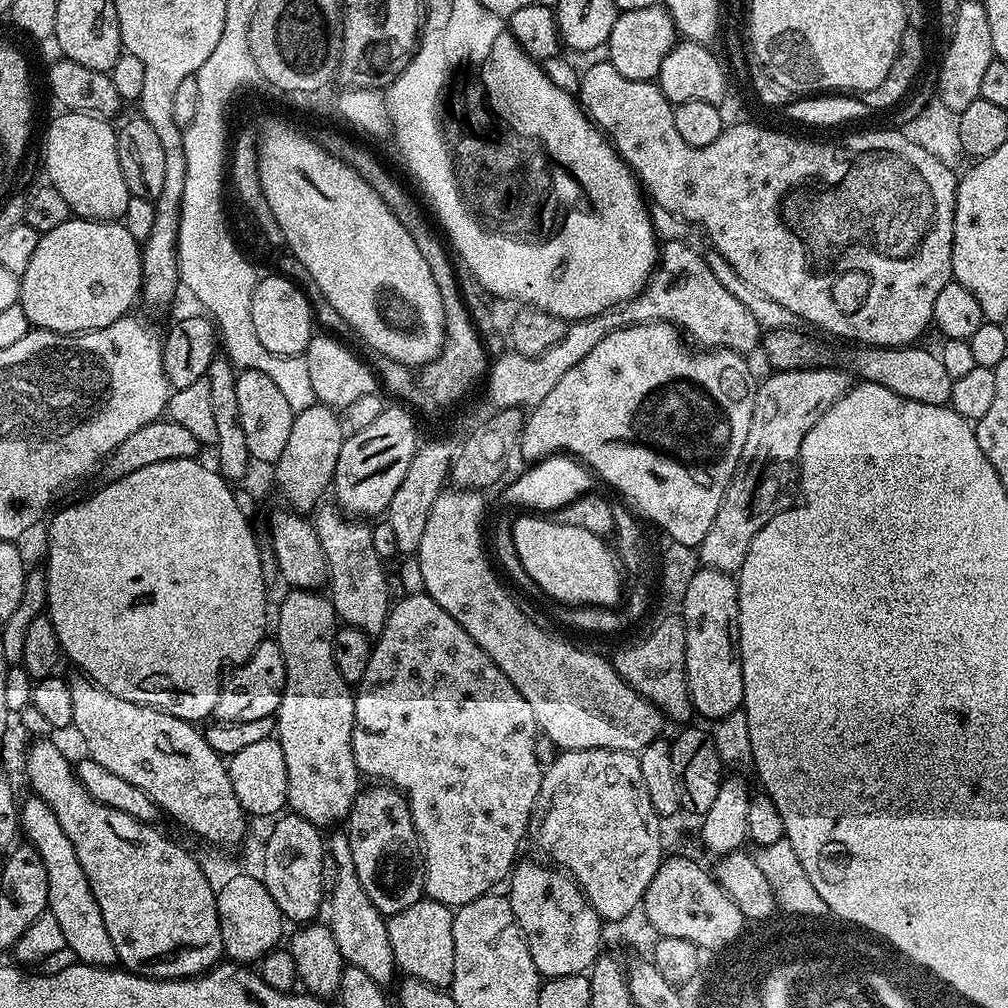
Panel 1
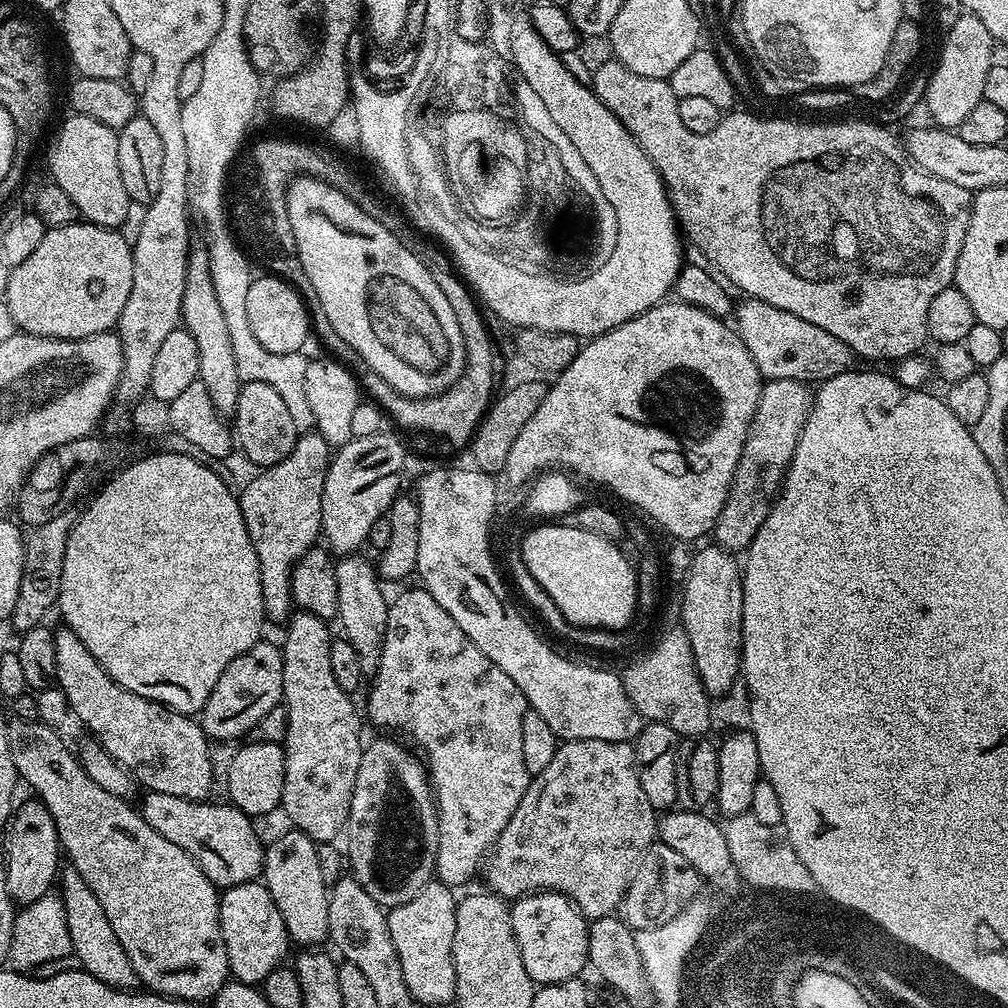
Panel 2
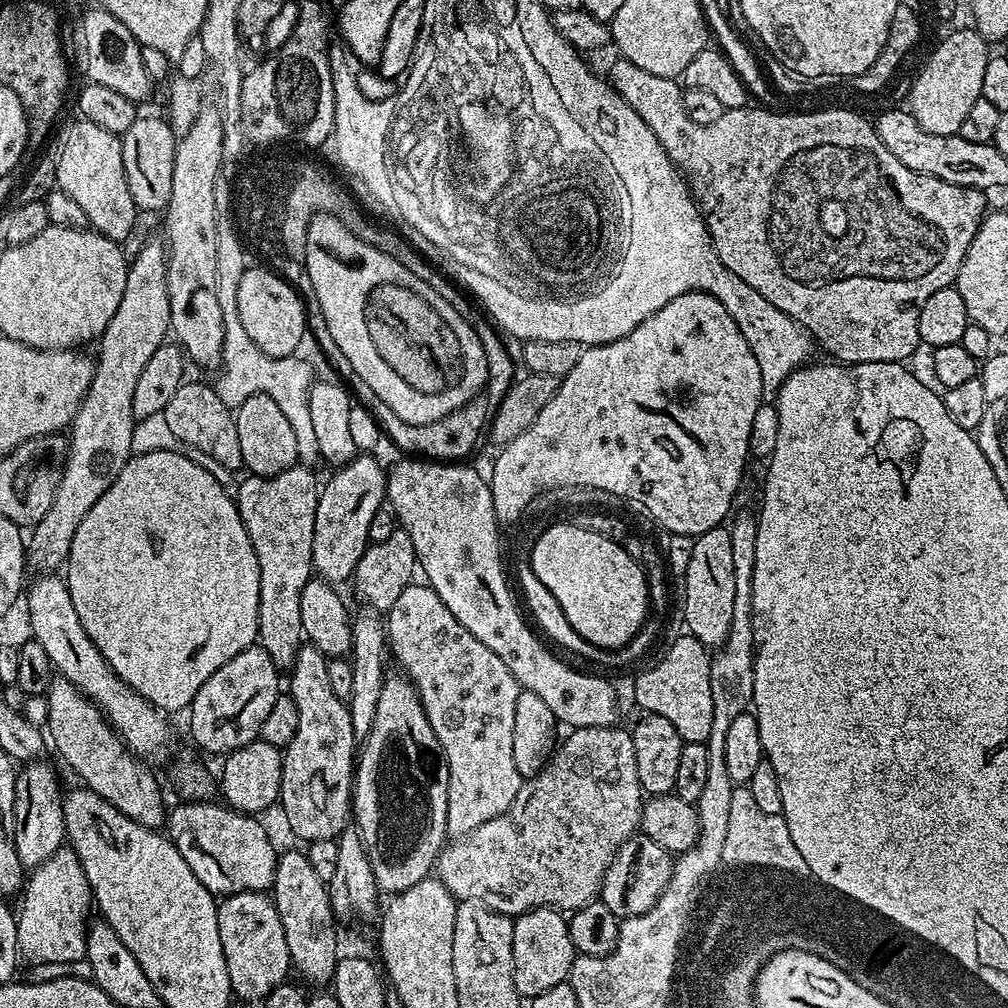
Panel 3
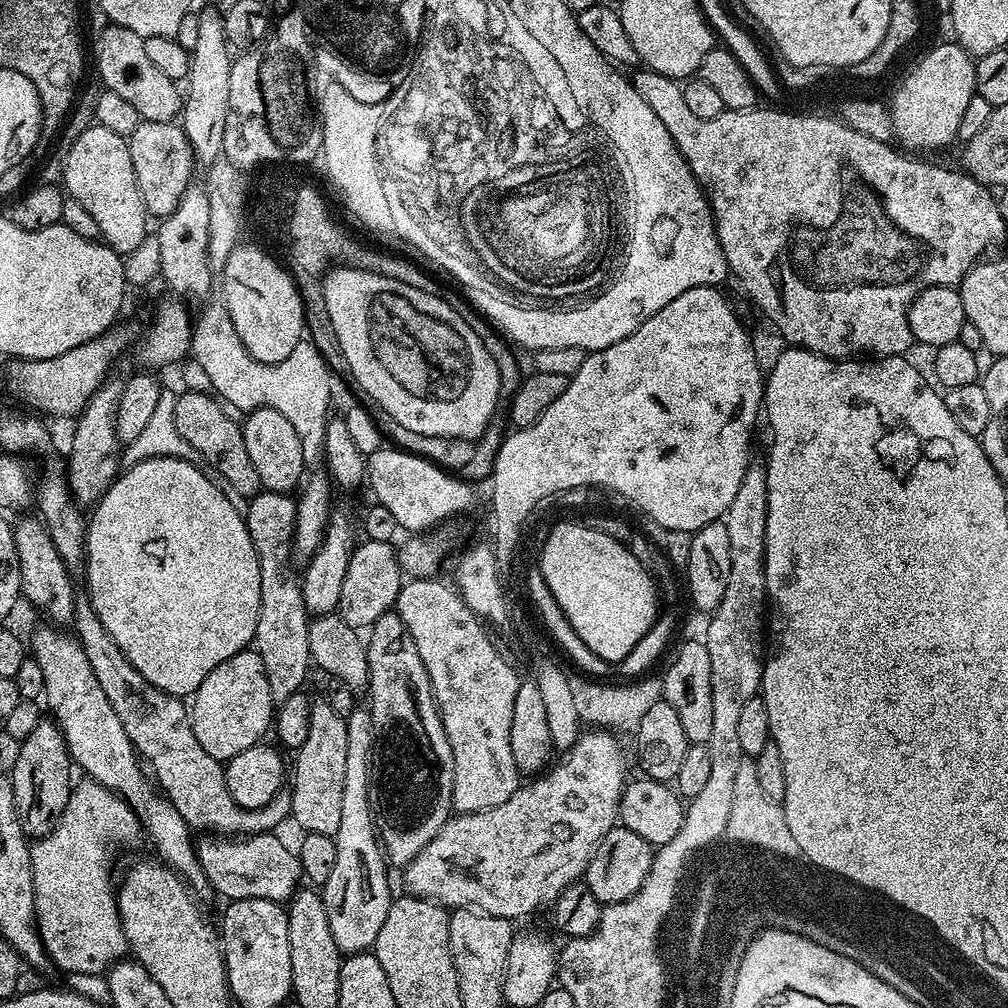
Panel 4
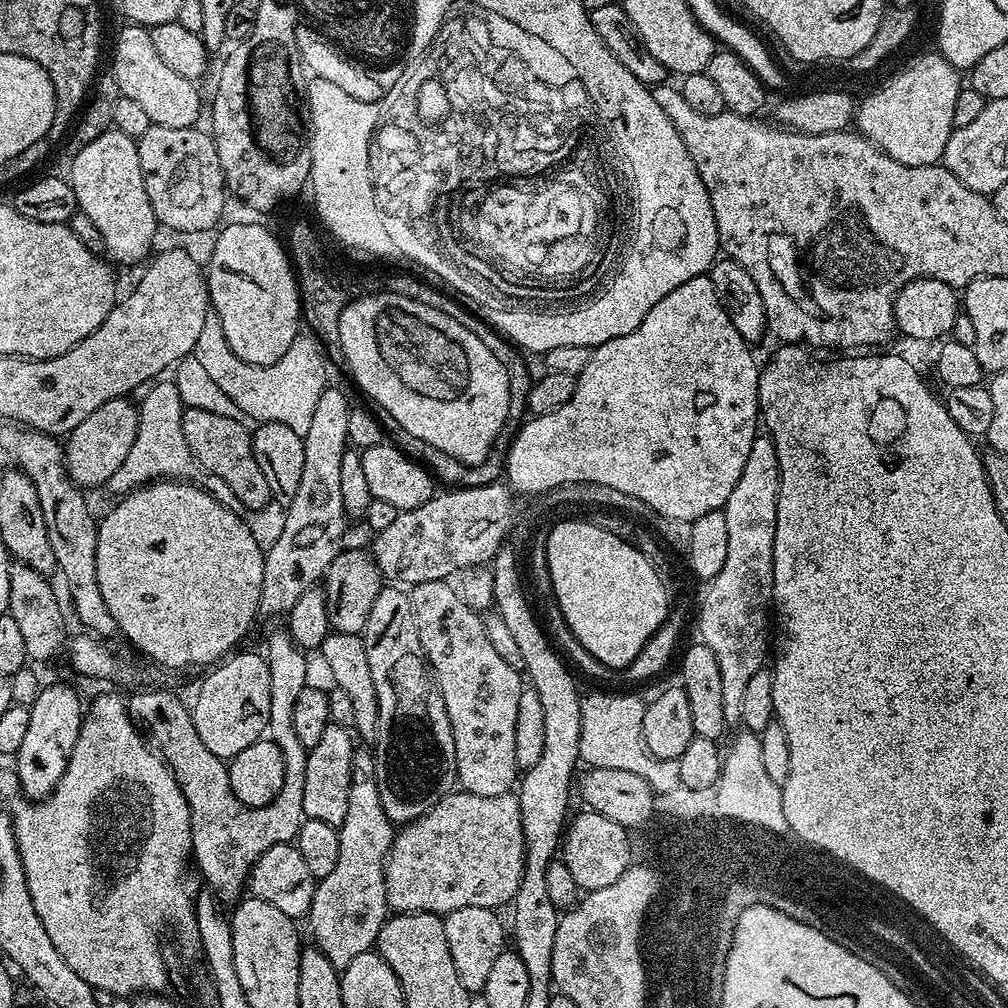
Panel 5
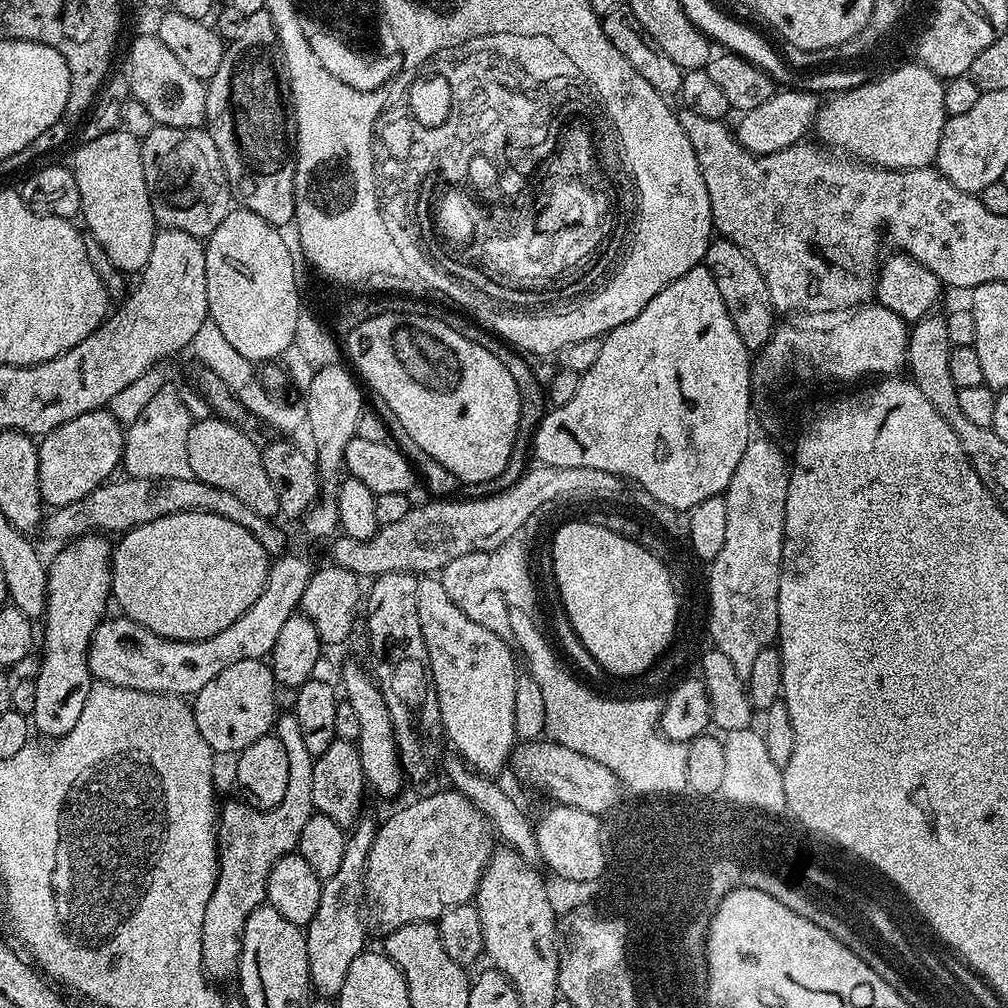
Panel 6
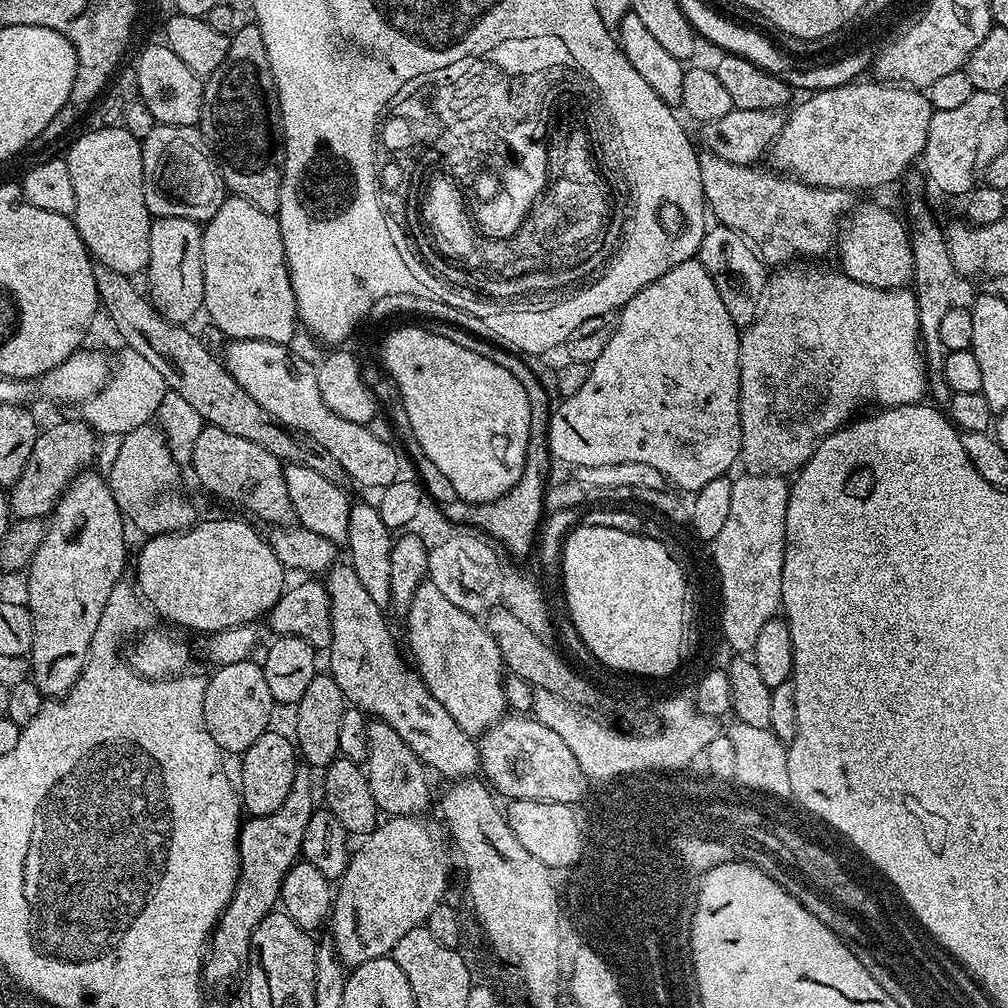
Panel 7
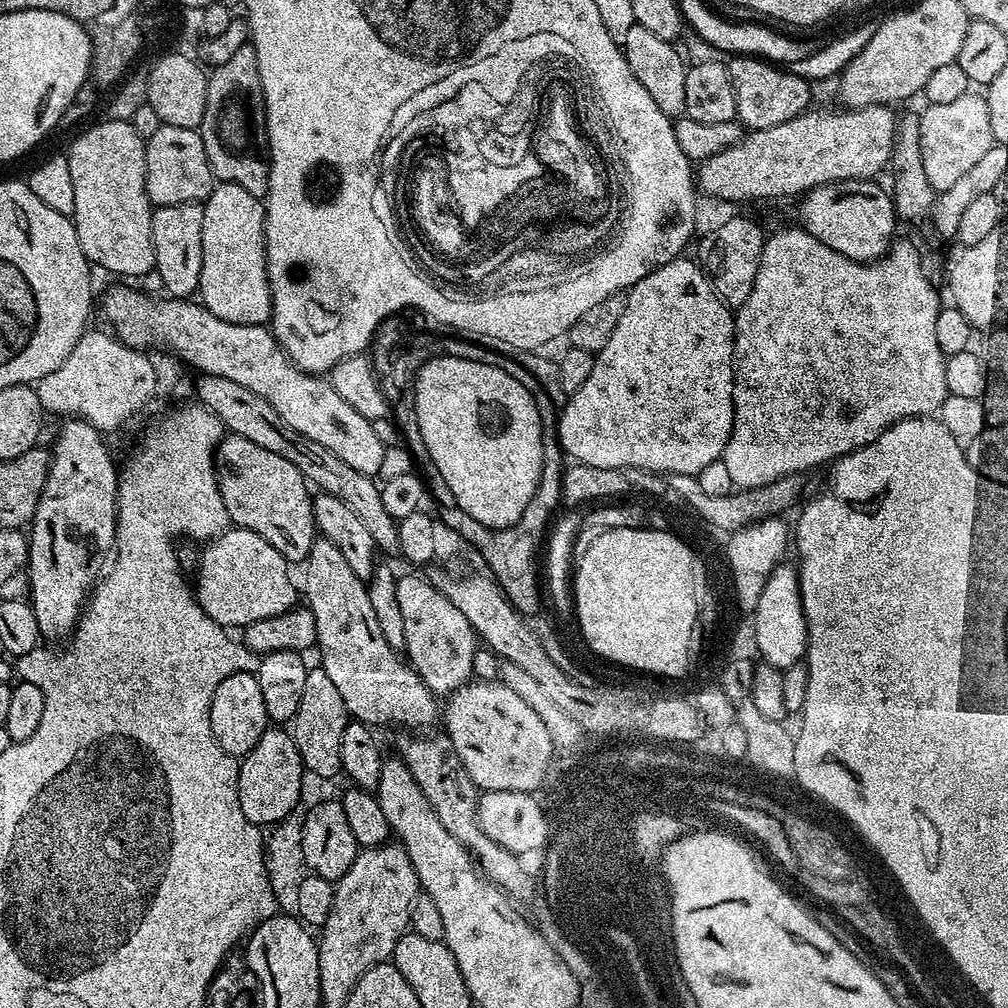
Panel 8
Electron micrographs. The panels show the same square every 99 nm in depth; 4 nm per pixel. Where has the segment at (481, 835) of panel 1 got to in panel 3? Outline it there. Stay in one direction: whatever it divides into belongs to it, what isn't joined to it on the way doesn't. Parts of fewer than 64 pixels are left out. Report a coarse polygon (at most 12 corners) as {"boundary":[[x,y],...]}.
{"boundary":[[424,582],[386,644],[448,763],[453,837],[518,794],[520,684]]}

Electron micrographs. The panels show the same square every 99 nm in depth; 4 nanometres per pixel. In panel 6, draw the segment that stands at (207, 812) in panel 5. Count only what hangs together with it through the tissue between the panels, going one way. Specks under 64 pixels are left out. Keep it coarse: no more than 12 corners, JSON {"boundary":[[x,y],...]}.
{"boundary":[[279,717],[290,783],[273,808],[218,812],[202,966],[237,975],[246,918],[314,811],[314,758]]}

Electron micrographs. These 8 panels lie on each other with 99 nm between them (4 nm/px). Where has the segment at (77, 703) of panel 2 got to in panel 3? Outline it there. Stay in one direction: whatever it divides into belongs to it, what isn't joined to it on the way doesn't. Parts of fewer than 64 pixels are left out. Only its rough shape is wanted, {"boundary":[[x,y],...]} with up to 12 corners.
{"boundary":[[56,574],[26,588],[31,639],[157,766],[169,717],[102,658]]}

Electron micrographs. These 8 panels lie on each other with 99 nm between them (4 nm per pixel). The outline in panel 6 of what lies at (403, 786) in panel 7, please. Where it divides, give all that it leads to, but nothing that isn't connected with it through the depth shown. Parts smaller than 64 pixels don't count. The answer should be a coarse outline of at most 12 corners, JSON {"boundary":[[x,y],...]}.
{"boundary":[[365,665],[340,672],[343,699],[358,710],[365,785],[398,795],[394,722]]}

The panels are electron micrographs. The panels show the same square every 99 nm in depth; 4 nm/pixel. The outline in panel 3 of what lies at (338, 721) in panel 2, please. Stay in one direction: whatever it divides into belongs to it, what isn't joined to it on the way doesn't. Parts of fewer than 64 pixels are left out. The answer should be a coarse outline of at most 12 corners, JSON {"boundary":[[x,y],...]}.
{"boundary":[[305,643],[279,807],[303,842],[350,824],[358,741]]}

